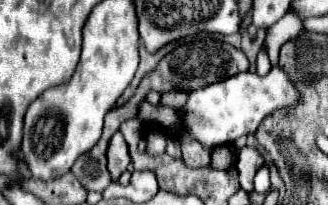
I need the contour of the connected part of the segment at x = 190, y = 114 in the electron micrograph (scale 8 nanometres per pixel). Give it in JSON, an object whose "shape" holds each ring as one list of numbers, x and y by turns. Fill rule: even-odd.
{"shape":[[272,65,270,73,264,77,260,77,258,73,252,73,252,71,238,73,230,79,210,83,210,87,190,91,186,105,182,109,178,109,178,123,174,127,160,129,154,125,146,125,146,131,144,131,144,139,148,143,146,153,164,155,168,141,172,137,184,137,184,135,198,139,198,143,202,143,206,149,230,145,238,137,254,135,258,125,274,111,286,109,286,107,296,107,298,99,302,99,298,85,286,75,286,71,282,71,280,65]]}

